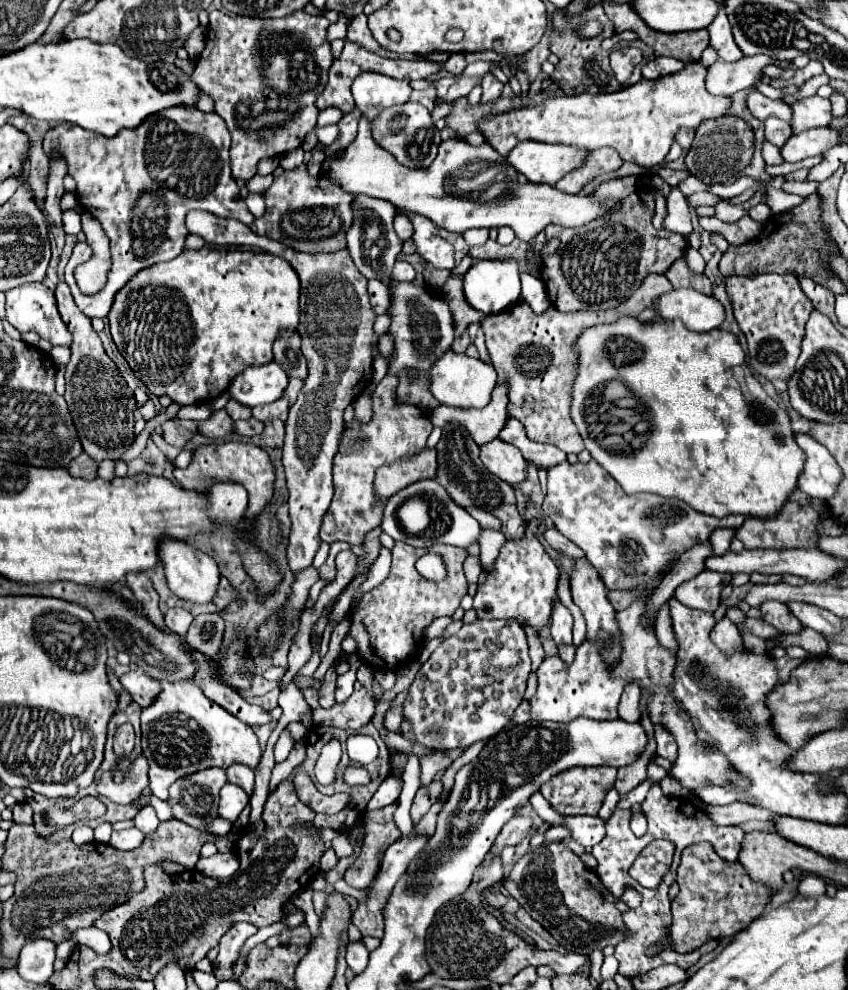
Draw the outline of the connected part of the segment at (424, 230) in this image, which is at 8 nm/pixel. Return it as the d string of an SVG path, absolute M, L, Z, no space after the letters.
M408 214L408 218L414 224L414 242L418 248L418 254L430 262L436 268L452 270L456 266L454 262L454 246L440 238L438 228L420 214Z

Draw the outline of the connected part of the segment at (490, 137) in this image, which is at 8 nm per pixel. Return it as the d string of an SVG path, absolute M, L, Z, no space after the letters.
M692 62L686 64L684 72L676 72L676 76L664 76L660 80L642 78L634 86L610 94L582 92L572 96L550 96L534 106L480 118L476 126L502 158L506 158L518 142L536 140L588 150L610 146L622 160L650 168L666 158L678 128L698 128L702 120L720 118L728 112L730 98L708 94L704 88L704 72L706 68Z

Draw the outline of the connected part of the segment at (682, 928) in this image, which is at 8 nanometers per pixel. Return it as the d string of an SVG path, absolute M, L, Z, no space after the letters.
M696 842L682 850L676 882L680 892L672 900L672 928L666 946L670 944L678 954L694 952L710 938L732 938L740 930L748 928L772 898L766 884L754 882L740 862L726 862L720 858L708 842Z

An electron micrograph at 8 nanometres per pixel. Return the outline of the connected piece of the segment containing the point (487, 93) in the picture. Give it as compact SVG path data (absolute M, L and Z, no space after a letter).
M490 72L482 78L482 88L484 88L482 100L496 100L502 94L502 82L498 82Z

